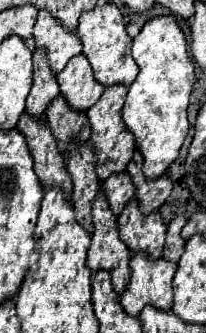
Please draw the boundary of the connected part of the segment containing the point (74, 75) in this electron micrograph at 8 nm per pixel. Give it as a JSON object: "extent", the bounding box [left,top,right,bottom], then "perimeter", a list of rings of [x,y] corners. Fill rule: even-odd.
{"extent":[56,55,106,111],"perimeter":[[[86,55],[72,57],[68,65],[56,75],[56,79],[60,83],[60,93],[66,97],[66,101],[80,111],[90,109],[106,89],[102,83],[96,83]]]}

